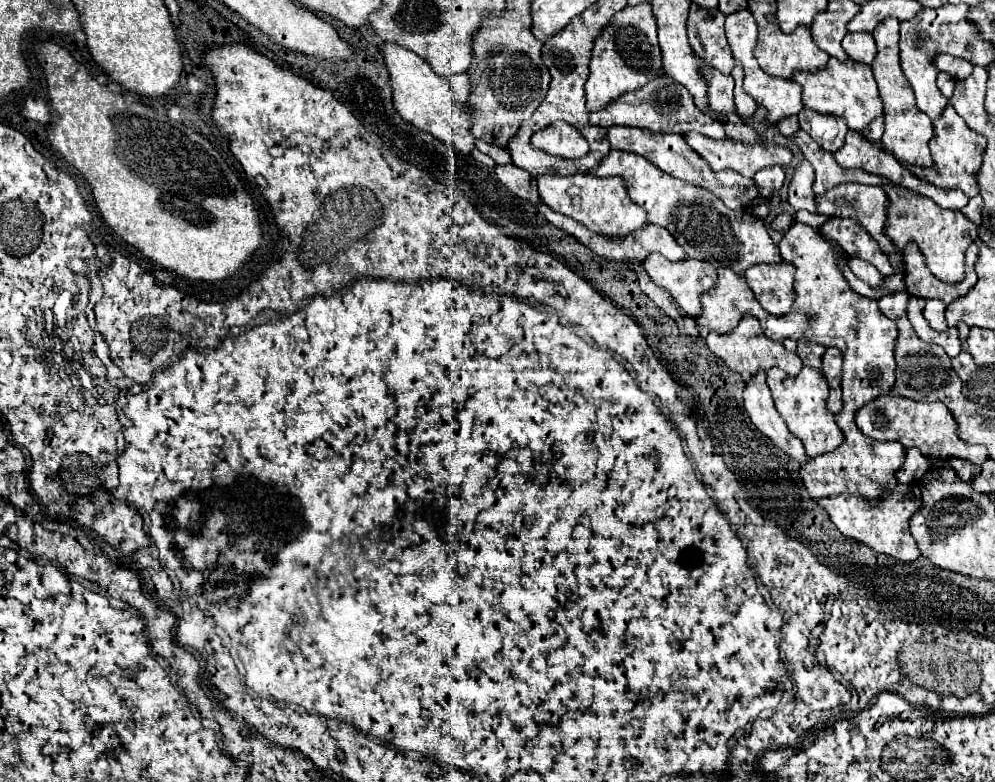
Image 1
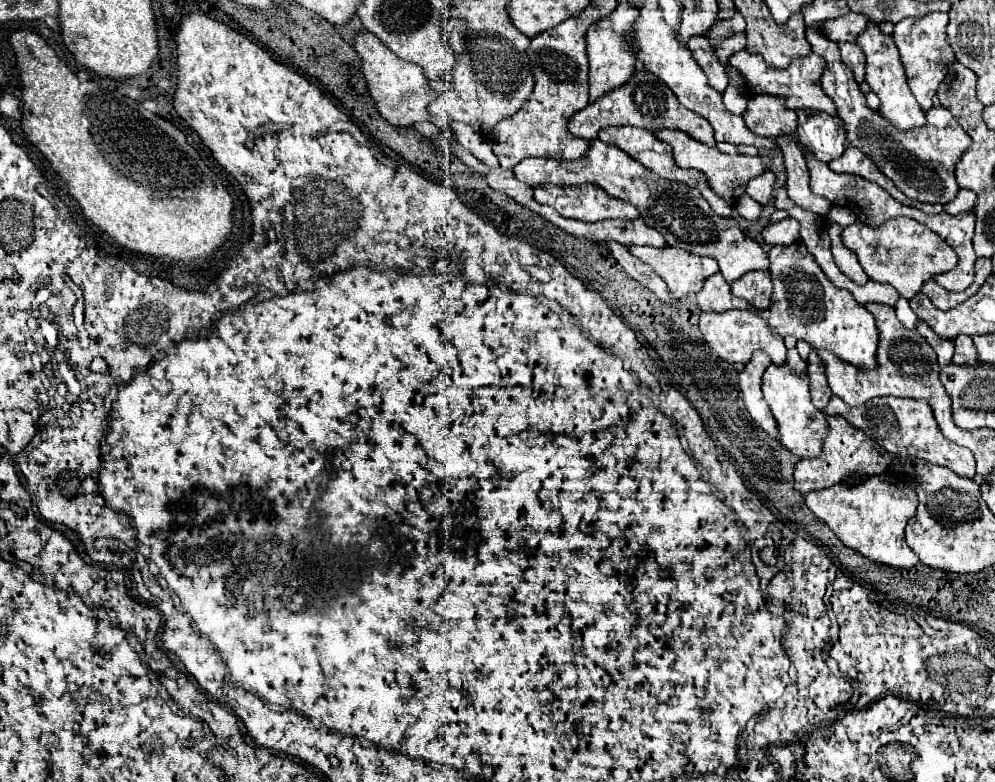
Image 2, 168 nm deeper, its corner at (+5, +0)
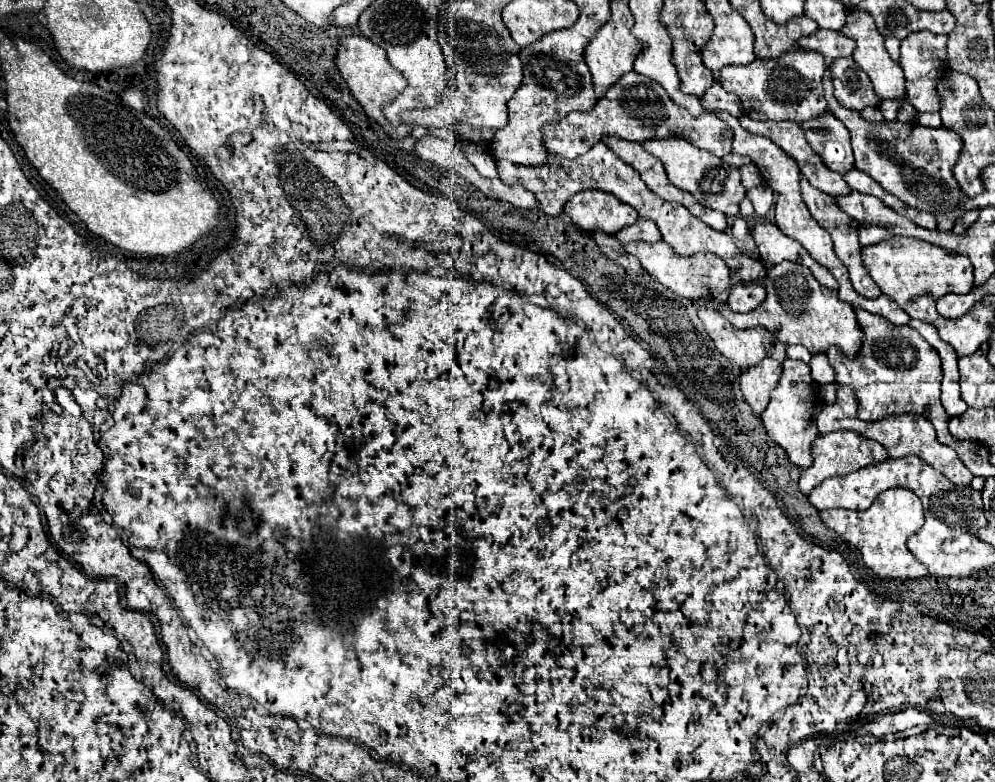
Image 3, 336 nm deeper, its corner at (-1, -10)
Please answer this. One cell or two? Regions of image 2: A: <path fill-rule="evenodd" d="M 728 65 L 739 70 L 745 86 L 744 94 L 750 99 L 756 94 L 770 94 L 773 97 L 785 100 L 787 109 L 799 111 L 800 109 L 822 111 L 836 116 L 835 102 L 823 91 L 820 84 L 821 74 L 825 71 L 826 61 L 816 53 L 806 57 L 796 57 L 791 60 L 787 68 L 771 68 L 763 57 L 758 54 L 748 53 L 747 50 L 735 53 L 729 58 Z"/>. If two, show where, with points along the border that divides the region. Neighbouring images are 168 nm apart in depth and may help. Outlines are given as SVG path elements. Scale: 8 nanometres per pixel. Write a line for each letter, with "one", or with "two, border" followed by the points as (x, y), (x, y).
A: one

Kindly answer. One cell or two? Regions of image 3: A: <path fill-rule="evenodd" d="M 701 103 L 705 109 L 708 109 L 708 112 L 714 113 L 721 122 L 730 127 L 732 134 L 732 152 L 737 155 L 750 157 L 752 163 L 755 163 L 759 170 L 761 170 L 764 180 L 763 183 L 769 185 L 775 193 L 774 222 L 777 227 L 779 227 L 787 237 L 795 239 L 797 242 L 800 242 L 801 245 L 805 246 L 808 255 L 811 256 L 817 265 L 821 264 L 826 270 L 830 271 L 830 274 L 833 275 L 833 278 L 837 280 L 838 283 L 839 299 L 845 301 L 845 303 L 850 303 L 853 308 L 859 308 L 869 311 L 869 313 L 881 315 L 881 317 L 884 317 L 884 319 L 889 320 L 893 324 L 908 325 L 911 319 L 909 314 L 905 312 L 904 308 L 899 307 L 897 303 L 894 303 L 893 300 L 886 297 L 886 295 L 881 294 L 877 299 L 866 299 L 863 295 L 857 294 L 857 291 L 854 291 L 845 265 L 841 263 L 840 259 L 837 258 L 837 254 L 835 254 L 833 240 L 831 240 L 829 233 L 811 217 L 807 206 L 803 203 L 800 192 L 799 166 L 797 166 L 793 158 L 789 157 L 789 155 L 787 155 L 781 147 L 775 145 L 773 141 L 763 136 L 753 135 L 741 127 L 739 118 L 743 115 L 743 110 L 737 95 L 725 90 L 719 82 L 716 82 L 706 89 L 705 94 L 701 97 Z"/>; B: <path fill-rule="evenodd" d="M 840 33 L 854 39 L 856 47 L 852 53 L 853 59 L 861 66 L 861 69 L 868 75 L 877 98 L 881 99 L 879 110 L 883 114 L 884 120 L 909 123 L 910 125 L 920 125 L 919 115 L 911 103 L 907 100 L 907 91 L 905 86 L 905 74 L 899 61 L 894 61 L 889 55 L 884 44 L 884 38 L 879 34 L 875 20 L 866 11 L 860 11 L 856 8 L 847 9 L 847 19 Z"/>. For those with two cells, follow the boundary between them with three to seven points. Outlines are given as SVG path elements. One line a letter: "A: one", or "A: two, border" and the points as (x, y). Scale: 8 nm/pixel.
A: two, border (711, 111), (725, 110), (738, 118)
B: two, border (882, 101), (889, 99), (898, 104), (895, 113), (896, 119)

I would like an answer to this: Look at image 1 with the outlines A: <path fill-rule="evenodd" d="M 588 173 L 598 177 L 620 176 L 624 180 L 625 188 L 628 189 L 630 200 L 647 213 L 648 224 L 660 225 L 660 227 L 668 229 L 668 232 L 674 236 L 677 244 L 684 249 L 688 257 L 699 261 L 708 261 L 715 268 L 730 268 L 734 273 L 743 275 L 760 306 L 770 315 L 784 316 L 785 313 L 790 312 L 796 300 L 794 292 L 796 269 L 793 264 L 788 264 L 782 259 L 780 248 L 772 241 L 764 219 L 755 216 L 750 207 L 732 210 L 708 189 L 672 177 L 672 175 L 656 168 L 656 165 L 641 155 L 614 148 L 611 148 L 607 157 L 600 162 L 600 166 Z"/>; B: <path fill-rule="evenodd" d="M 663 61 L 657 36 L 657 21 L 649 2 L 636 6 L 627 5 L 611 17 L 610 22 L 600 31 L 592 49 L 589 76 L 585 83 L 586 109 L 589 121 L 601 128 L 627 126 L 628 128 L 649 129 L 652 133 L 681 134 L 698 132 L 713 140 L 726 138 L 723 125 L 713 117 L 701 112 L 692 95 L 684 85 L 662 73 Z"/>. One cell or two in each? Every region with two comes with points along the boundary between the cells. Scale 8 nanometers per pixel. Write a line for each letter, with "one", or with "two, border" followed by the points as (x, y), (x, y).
A: two, border (782, 261), (758, 263), (748, 268), (743, 274)
B: two, border (661, 73), (652, 77), (636, 90), (624, 92), (606, 108), (589, 113)

